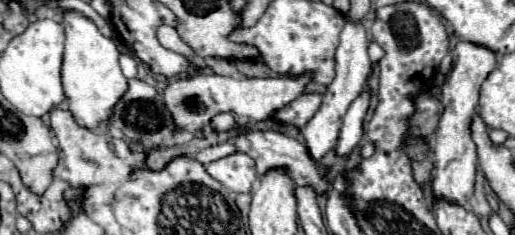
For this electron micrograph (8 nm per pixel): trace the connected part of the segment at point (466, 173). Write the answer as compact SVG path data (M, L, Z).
M460 39L456 43L456 47L452 49L452 57L454 57L452 71L446 75L446 83L442 87L442 103L446 107L444 107L438 131L430 139L432 161L434 161L430 195L432 195L432 201L448 201L448 203L454 203L454 205L466 205L466 199L474 193L474 177L476 177L476 145L474 145L474 141L470 137L470 121L472 121L472 115L476 113L480 85L484 83L488 73L496 67L496 53L492 49L488 49L488 47L484 47L484 45L476 45L476 43Z

